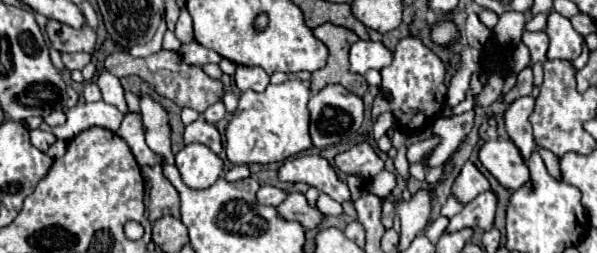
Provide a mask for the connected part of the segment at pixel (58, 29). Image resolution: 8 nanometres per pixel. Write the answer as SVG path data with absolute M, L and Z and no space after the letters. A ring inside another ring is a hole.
M56 19L48 21L48 39L52 43L54 49L58 49L60 53L76 53L76 51L86 51L92 53L96 47L96 33L90 27L82 27L82 29L72 29Z

